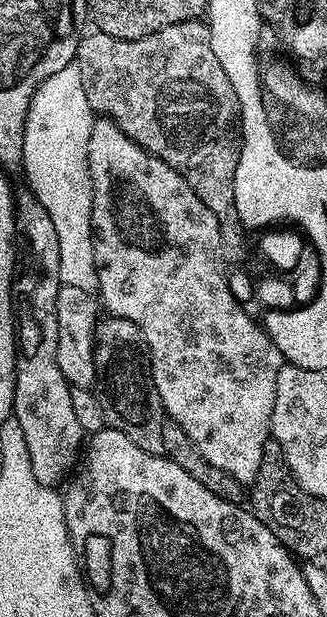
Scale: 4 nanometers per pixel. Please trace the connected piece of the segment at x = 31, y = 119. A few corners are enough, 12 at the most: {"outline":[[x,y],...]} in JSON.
{"outline":[[76,63],[24,127],[27,191],[58,233],[60,283],[99,293],[88,165],[94,113]]}

